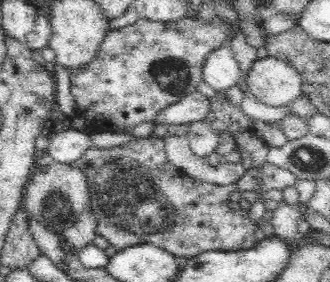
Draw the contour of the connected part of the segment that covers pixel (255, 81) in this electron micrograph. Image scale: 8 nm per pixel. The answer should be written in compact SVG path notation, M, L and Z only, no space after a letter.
M271 56L255 61L246 82L248 91L267 106L287 106L304 96L299 72L287 62Z

